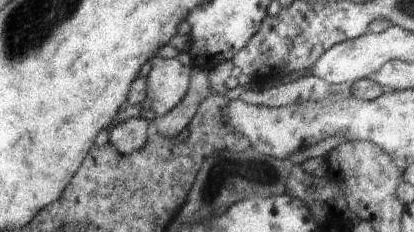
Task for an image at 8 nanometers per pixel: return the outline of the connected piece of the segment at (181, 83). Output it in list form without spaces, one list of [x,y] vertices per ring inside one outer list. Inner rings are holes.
[[[155,57],[153,69],[147,75],[147,99],[151,101],[156,115],[165,115],[176,108],[189,87],[189,67],[183,67],[175,58]]]

